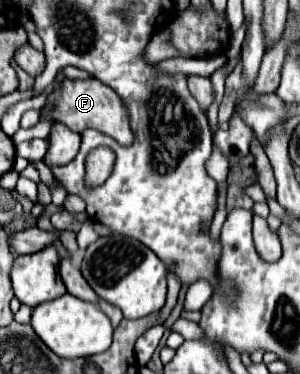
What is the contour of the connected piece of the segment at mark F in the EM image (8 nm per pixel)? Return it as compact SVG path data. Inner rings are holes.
M87 78L87 80L61 80L61 90L55 90L49 94L45 108L51 116L53 122L65 124L71 128L71 132L83 132L85 128L95 128L111 138L115 138L119 144L131 144L133 142L133 132L129 128L127 120L127 110L121 102L121 98L111 90L107 84L103 84L97 78Z

